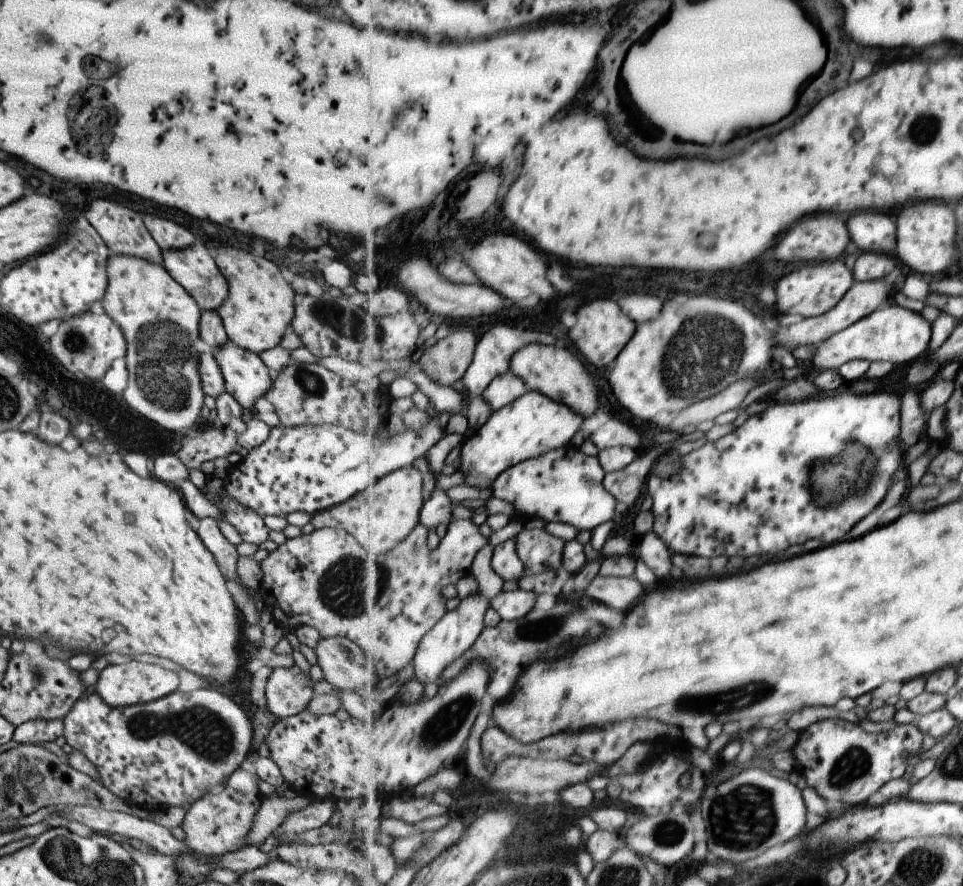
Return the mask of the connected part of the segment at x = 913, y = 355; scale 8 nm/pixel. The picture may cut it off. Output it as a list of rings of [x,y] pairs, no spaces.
[[[885,304],[872,315],[862,318],[848,329],[834,334],[821,343],[816,348],[811,368],[836,372],[837,368],[843,366],[845,362],[859,358],[871,362],[888,360],[898,366],[904,366],[929,354],[931,341],[932,323],[927,322],[920,313],[897,304]]]

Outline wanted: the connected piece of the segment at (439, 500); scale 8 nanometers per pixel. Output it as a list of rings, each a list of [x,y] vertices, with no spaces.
[[[441,474],[435,475],[435,485],[431,493],[430,499],[424,502],[424,506],[420,512],[420,524],[424,524],[430,529],[437,531],[437,526],[446,522],[447,526],[453,519],[453,506],[451,506],[451,498],[445,494],[443,489],[437,485]]]

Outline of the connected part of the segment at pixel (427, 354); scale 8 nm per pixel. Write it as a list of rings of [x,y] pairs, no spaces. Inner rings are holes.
[[[457,329],[425,350],[418,362],[435,382],[454,387],[471,366],[478,342],[471,330]]]

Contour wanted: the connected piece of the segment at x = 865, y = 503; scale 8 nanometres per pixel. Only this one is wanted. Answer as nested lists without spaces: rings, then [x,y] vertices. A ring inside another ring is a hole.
[[[847,384],[842,388],[830,393],[821,394],[821,398],[809,398],[809,400],[803,400],[803,402],[794,403],[777,403],[773,406],[769,406],[765,412],[761,412],[759,416],[753,416],[749,418],[741,428],[737,428],[735,432],[727,434],[725,438],[717,440],[717,442],[709,442],[705,444],[703,448],[699,450],[692,450],[689,454],[683,455],[680,462],[680,471],[677,471],[673,476],[669,478],[663,478],[657,473],[652,473],[647,480],[649,495],[652,498],[653,506],[651,512],[654,516],[653,530],[661,536],[661,538],[667,543],[667,546],[673,550],[673,552],[681,552],[681,554],[697,554],[697,556],[707,556],[707,558],[713,558],[713,556],[761,556],[761,554],[777,554],[777,552],[785,552],[789,550],[791,546],[795,544],[805,544],[809,540],[821,540],[825,544],[837,544],[837,542],[843,542],[847,540],[849,532],[853,530],[853,526],[857,522],[861,522],[867,514],[871,514],[883,500],[885,496],[889,494],[889,488],[893,484],[893,478],[895,474],[899,472],[899,468],[906,467],[903,462],[903,453],[905,446],[901,444],[901,416],[903,410],[901,410],[901,398],[897,394],[889,394],[889,392],[875,392],[875,394],[863,394],[851,392]],[[851,440],[859,440],[863,442],[865,446],[869,446],[875,456],[879,458],[879,466],[877,466],[877,472],[875,472],[875,480],[867,492],[867,496],[855,496],[855,498],[849,498],[845,500],[843,504],[837,504],[835,506],[835,512],[833,512],[833,506],[829,508],[821,508],[815,498],[811,496],[809,492],[809,472],[811,472],[811,464],[817,460],[817,458],[831,458],[831,456],[837,456],[847,442]]]

